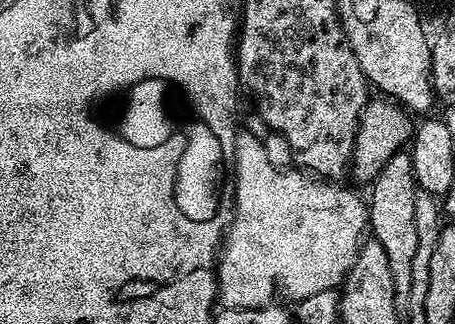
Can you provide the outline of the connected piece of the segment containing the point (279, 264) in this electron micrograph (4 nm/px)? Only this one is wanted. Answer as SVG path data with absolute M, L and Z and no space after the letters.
M244 130L238 131L237 141L233 147L233 163L231 165L231 183L233 186L233 218L227 229L227 235L219 249L219 259L215 265L217 269L217 286L219 289L219 304L221 308L262 308L274 303L277 288L285 296L290 296L293 302L303 298L311 298L311 294L319 294L319 290L331 290L345 283L345 275L351 270L351 266L357 261L357 254L361 251L363 237L367 232L369 223L369 210L364 199L361 200L349 188L340 188L337 182L330 182L324 178L314 178L304 170L297 172L280 172L273 165L269 152L252 136Z

